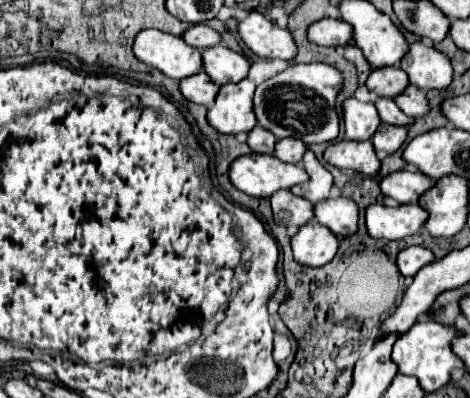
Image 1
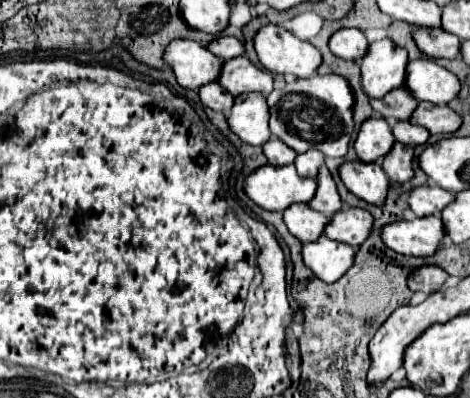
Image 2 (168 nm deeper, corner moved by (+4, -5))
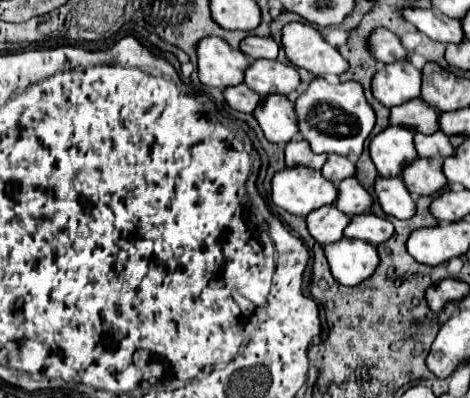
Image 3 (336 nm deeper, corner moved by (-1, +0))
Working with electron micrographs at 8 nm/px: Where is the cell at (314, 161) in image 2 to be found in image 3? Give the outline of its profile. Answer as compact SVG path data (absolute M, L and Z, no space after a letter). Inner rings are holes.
M331 154L329 160L327 160L327 164L323 166L321 174L323 174L327 180L331 180L333 184L339 184L339 182L345 180L345 178L357 176L357 166L355 166L349 158Z

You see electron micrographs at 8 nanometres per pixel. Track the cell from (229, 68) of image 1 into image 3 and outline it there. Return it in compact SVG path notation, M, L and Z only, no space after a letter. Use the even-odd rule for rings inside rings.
M255 60L245 72L245 84L263 98L271 94L289 96L297 90L301 78L295 66L277 60Z

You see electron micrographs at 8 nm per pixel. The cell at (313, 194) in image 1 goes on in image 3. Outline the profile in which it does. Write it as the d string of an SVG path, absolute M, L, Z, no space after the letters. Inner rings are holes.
M347 178L339 184L339 198L335 206L349 216L367 214L371 212L373 196L357 182L357 178Z

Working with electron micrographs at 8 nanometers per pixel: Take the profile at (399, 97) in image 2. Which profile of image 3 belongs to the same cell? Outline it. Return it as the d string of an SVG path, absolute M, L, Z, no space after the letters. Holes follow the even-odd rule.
M421 98L409 100L401 106L391 108L391 126L403 126L413 132L431 134L439 130L437 110L427 106Z

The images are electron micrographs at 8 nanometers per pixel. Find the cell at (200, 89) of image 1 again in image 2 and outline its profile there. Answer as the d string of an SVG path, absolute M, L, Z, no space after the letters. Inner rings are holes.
M206 83L198 89L198 97L202 101L202 105L210 107L212 111L222 111L228 113L232 107L234 97L230 93L226 93L218 83Z

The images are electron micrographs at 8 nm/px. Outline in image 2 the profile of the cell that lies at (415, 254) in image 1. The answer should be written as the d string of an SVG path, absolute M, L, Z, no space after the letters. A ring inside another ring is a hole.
M422 265L422 267L416 267L414 271L410 271L408 287L412 291L434 293L444 285L446 277L448 277L448 273L442 267L438 267L438 265Z

